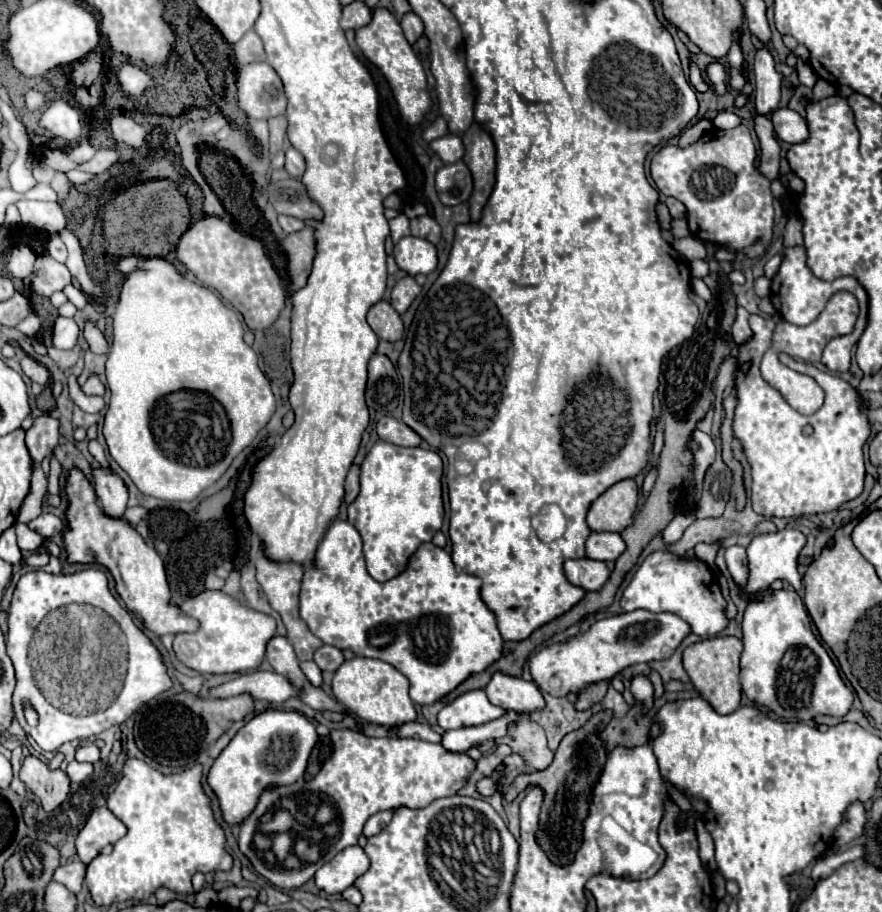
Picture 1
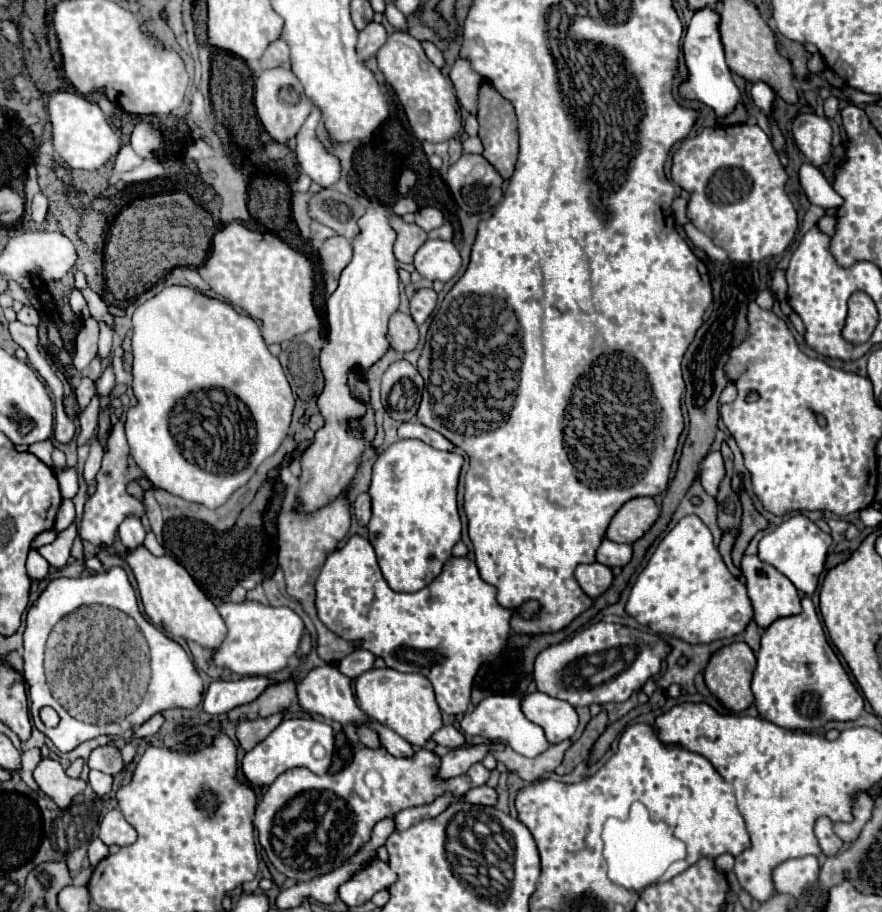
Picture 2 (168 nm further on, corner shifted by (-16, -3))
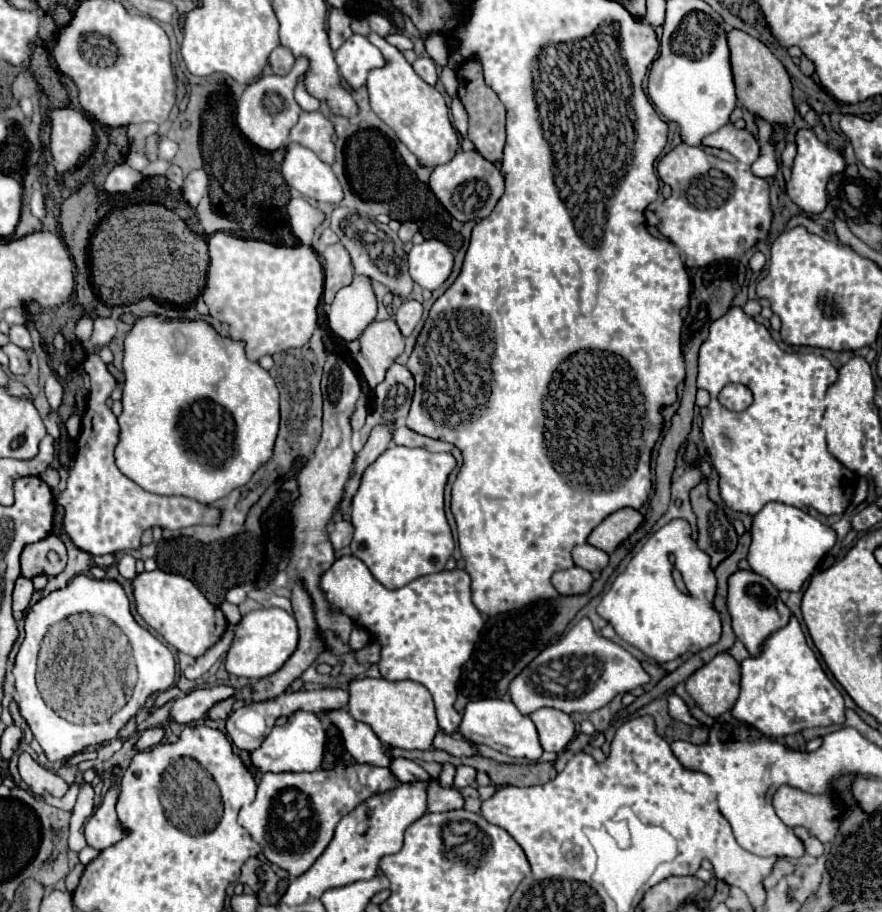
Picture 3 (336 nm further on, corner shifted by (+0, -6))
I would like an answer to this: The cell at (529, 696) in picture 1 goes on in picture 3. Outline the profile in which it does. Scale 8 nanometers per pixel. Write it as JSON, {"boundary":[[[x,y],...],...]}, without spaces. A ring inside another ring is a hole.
{"boundary":[[[540,708],[530,714],[540,738],[540,746],[548,752],[562,752],[574,736],[572,718],[556,708]]]}

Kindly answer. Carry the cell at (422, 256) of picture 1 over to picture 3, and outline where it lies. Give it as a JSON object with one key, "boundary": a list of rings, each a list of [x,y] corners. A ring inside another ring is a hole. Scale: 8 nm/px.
{"boundary":[[[424,240],[408,252],[408,270],[416,284],[436,290],[450,276],[454,256],[440,240]]]}

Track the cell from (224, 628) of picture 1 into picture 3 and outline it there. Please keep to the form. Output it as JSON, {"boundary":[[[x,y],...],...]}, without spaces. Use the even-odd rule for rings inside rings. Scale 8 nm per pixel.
{"boundary":[[[282,608],[252,610],[246,616],[242,616],[238,624],[228,624],[226,630],[234,632],[234,638],[226,652],[224,666],[228,674],[242,678],[264,678],[274,674],[288,660],[288,656],[294,652],[298,644],[296,620]]]}

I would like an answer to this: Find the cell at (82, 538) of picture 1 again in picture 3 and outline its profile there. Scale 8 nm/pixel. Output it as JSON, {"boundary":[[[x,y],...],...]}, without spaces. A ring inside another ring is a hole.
{"boundary":[[[142,570],[136,572],[130,584],[136,600],[136,612],[178,652],[184,652],[192,658],[200,658],[224,634],[228,624],[224,614],[222,612],[218,614],[218,608],[212,606],[188,578],[162,570],[152,572]],[[218,620],[220,620],[220,634],[218,634]]]}

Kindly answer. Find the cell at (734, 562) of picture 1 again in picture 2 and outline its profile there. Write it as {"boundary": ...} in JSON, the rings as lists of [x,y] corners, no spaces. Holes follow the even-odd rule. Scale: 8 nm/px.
{"boundary":[[[744,555],[740,569],[746,577],[746,589],[748,589],[752,609],[754,609],[754,621],[758,623],[758,627],[766,629],[768,625],[772,625],[772,621],[776,621],[780,617],[798,615],[802,611],[796,587],[782,573],[778,573],[772,565],[760,561],[758,555]]]}

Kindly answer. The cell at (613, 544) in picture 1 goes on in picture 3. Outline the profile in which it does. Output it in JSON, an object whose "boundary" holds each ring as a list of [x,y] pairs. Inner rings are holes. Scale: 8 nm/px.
{"boundary":[[[582,544],[582,546],[576,546],[572,550],[572,558],[574,558],[574,564],[588,570],[588,572],[596,572],[596,570],[604,570],[608,566],[608,560],[610,556],[600,550],[600,548],[594,548],[590,544]]]}

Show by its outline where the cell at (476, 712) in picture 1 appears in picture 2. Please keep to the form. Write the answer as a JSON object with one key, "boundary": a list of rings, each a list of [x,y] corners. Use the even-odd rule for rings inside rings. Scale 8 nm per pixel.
{"boundary":[[[490,695],[484,701],[480,701],[480,705],[472,713],[464,715],[464,719],[460,723],[462,733],[472,735],[472,737],[480,735],[480,737],[490,739],[490,741],[502,741],[502,743],[510,745],[516,753],[524,755],[524,757],[536,757],[540,753],[544,753],[550,747],[550,743],[548,743],[548,739],[544,735],[544,729],[526,719],[520,705],[522,705],[520,697],[514,697],[514,695]]]}

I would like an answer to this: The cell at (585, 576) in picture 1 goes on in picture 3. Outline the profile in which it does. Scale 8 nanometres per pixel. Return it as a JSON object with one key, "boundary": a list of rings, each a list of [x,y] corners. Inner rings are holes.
{"boundary":[[[572,566],[568,570],[558,570],[552,576],[552,584],[562,596],[586,594],[590,590],[592,582],[594,582],[592,574],[588,570],[584,570],[584,568],[580,568],[580,566]]]}

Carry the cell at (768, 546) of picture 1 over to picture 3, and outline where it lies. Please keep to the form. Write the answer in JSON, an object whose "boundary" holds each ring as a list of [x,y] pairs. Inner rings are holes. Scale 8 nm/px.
{"boundary":[[[770,502],[754,516],[752,544],[746,560],[756,574],[768,578],[778,590],[798,592],[802,584],[814,574],[820,558],[834,544],[836,544],[836,532],[830,526],[818,522],[800,508]]]}

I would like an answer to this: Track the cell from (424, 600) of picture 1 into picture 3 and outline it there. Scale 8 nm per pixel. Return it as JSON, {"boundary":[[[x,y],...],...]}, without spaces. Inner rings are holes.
{"boundary":[[[340,556],[336,562],[320,576],[320,590],[334,612],[344,612],[352,618],[352,622],[364,628],[374,642],[380,644],[380,662],[378,670],[386,680],[416,680],[428,688],[434,698],[438,726],[444,732],[456,732],[462,716],[454,710],[456,702],[456,682],[460,678],[462,666],[474,652],[478,636],[484,628],[484,618],[480,616],[478,608],[472,604],[472,590],[470,590],[470,576],[466,570],[444,570],[432,576],[422,576],[410,582],[400,590],[384,588],[366,568],[362,560],[356,556]]]}

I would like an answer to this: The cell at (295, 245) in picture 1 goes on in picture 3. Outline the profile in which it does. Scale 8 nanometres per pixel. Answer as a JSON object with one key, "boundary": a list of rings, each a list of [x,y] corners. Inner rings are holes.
{"boundary":[[[332,244],[328,246],[324,252],[324,294],[322,294],[322,302],[330,304],[332,296],[336,294],[336,288],[348,284],[348,280],[352,280],[354,272],[350,266],[350,256],[344,250],[342,244]]]}

